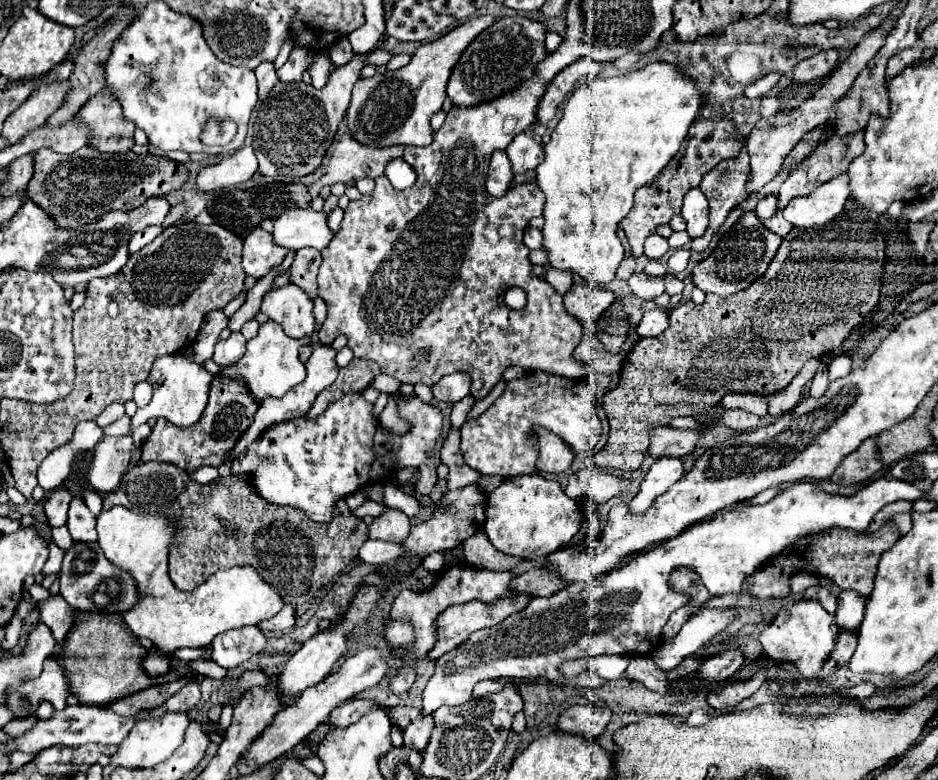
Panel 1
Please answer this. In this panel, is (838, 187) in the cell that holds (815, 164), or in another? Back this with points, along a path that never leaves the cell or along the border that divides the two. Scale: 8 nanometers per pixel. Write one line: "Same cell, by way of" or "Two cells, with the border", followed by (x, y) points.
Two cells, with the border (782, 212), (791, 200), (808, 196), (821, 184), (825, 184), (825, 182), (847, 173)

